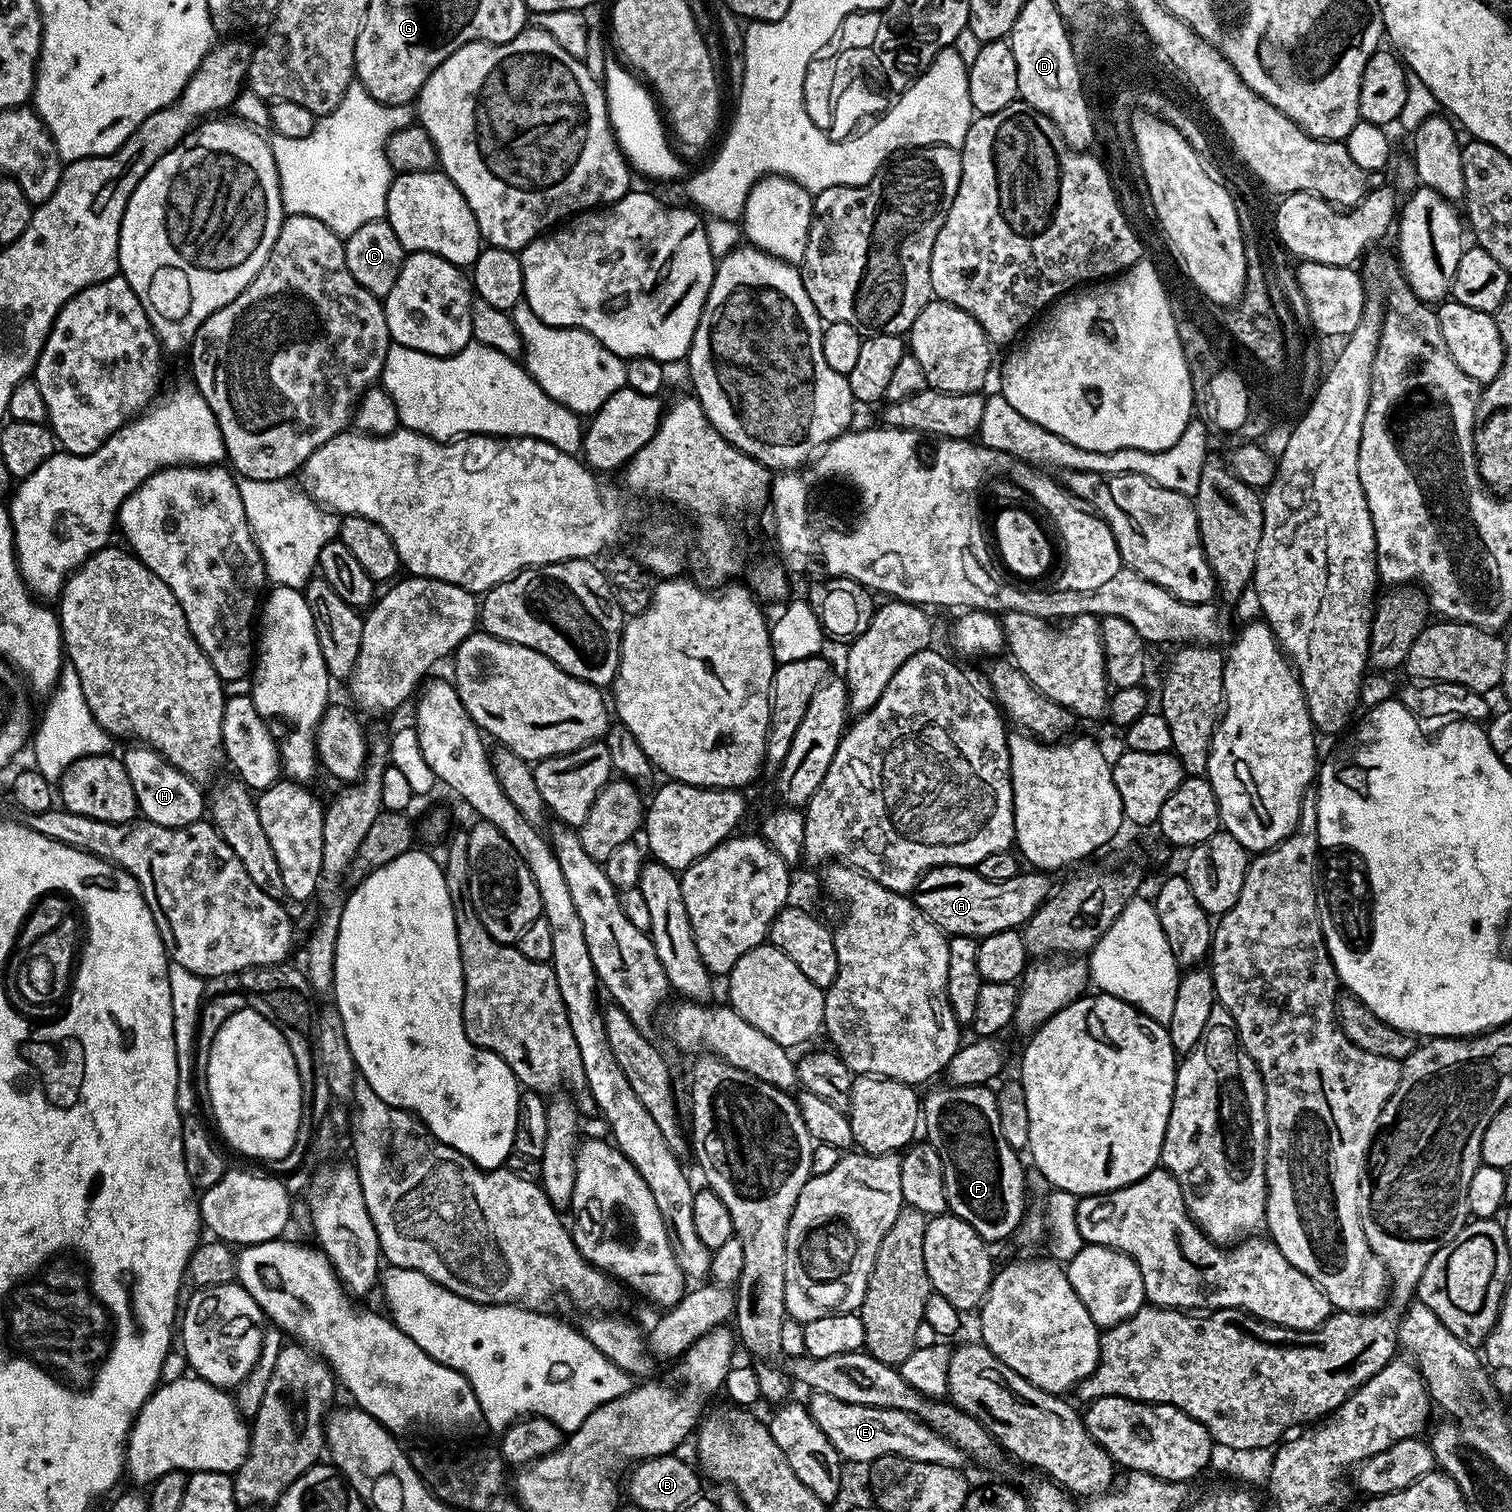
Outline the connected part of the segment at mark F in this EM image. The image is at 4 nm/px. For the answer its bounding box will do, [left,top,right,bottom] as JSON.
[922,1084,1026,1242]

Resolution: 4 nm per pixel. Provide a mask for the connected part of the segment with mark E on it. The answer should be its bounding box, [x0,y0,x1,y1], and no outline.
[806,1392,966,1469]

